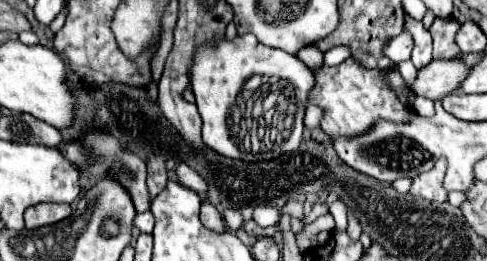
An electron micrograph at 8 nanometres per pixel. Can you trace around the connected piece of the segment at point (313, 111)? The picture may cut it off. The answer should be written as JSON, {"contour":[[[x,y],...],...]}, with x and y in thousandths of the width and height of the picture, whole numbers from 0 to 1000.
{"contour":[[[634,402],[626,425],[626,487],[651,494],[659,479],[659,448],[663,448],[663,418],[655,418],[651,402]]]}

